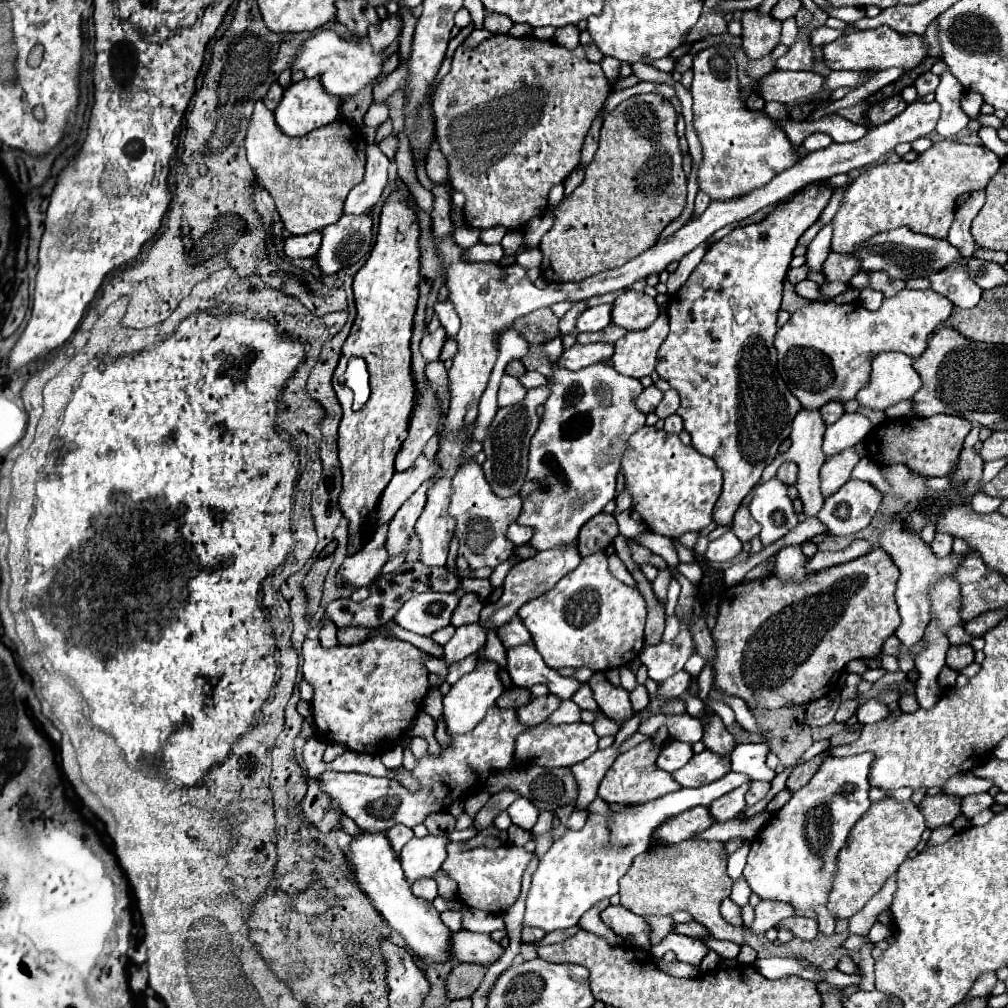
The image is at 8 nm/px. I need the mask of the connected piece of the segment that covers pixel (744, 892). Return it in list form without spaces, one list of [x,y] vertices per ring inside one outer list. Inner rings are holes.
[[[744,877],[736,879],[732,885],[730,899],[732,899],[736,905],[744,907],[744,905],[748,905],[748,897],[750,897],[750,895],[752,895],[752,889],[750,889],[748,883],[744,881]]]

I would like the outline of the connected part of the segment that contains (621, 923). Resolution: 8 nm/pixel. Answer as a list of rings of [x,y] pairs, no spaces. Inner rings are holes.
[[[616,905],[616,907],[606,907],[602,913],[600,913],[602,921],[620,937],[630,937],[632,939],[632,945],[636,949],[644,949],[648,951],[652,945],[650,945],[650,935],[652,935],[652,929],[650,925],[646,923],[644,917],[624,909],[622,905]]]

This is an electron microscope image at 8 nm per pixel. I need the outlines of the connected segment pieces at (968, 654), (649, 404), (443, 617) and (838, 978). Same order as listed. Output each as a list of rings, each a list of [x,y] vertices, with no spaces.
[[[958,645],[958,647],[950,647],[948,649],[948,657],[946,657],[946,665],[954,671],[962,671],[964,667],[968,667],[974,661],[974,649],[970,645]]]
[[[650,385],[648,389],[644,389],[642,393],[640,393],[640,397],[636,399],[636,407],[642,411],[642,413],[652,413],[656,407],[658,407],[658,403],[662,401],[662,391],[658,391],[654,385]]]
[[[418,593],[416,597],[408,599],[404,607],[396,613],[394,621],[418,635],[432,635],[434,631],[446,627],[460,603],[460,593]]]
[[[830,969],[824,975],[826,975],[826,981],[830,985],[840,985],[842,989],[848,985],[860,985],[862,983],[862,975],[846,975],[840,969]]]

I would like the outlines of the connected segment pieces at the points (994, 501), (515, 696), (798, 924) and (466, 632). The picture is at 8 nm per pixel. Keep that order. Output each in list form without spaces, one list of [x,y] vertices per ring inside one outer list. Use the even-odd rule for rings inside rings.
[[[978,491],[974,497],[972,497],[972,507],[978,511],[978,513],[992,513],[996,511],[1000,506],[1002,500],[996,497],[988,497],[984,491]]]
[[[510,687],[510,689],[504,689],[504,693],[498,697],[496,705],[498,705],[498,707],[520,709],[522,705],[526,705],[526,703],[530,703],[530,701],[532,701],[530,689],[524,689],[524,687]]]
[[[792,915],[786,921],[780,921],[776,925],[776,929],[788,929],[796,937],[800,937],[800,939],[814,939],[818,935],[816,921],[814,919],[808,919],[808,917],[798,917],[798,915]]]
[[[478,623],[462,625],[456,629],[454,637],[444,645],[444,661],[454,663],[460,661],[472,653],[478,653],[486,645],[486,631]]]

